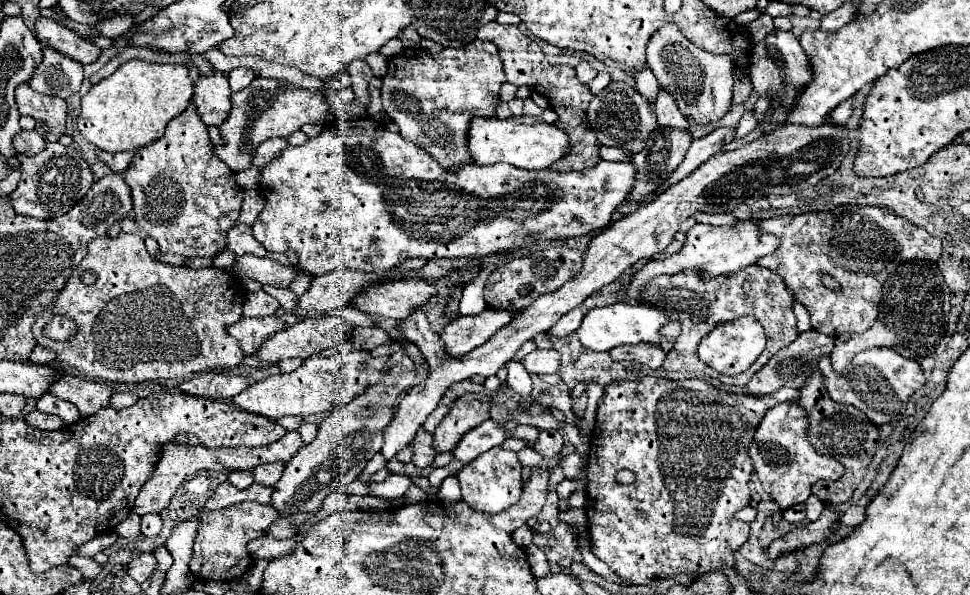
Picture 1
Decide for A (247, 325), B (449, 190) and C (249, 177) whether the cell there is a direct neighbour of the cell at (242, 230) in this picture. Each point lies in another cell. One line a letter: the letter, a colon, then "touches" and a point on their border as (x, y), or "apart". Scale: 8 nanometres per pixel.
A: apart
B: touches (258, 240)
C: apart

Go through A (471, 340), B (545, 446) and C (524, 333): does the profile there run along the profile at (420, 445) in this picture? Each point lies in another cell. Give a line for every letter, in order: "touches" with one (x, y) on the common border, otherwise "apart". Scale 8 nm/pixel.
A: apart
B: apart
C: touches (415, 434)

